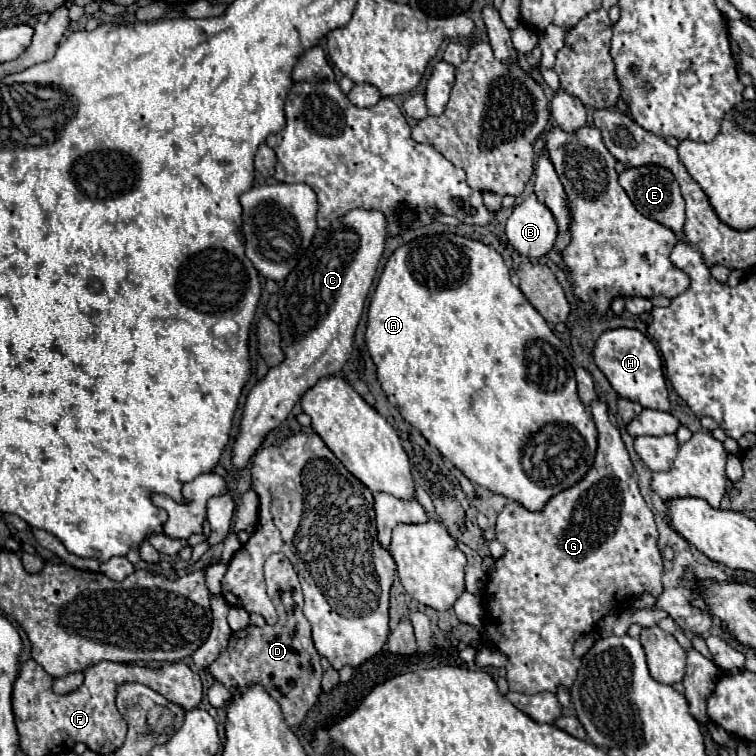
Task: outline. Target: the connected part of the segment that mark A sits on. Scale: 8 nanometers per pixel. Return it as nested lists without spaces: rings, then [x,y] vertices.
[[[429,234],[429,236],[421,236],[421,238],[415,238],[399,246],[387,258],[383,274],[379,276],[379,282],[375,286],[375,294],[371,296],[367,316],[369,316],[367,334],[365,334],[367,348],[377,366],[377,378],[389,402],[401,412],[401,416],[413,428],[417,428],[425,436],[425,440],[431,446],[435,446],[441,452],[445,460],[457,466],[471,482],[491,492],[513,498],[521,502],[527,510],[541,510],[541,506],[545,506],[545,502],[553,494],[557,494],[557,490],[565,490],[573,486],[573,482],[579,482],[585,476],[585,466],[589,470],[595,458],[597,430],[595,430],[591,414],[577,398],[577,386],[575,386],[569,348],[553,334],[549,324],[527,302],[523,292],[515,284],[511,284],[509,268],[505,266],[501,254],[495,248],[479,240],[463,238],[457,234]]]

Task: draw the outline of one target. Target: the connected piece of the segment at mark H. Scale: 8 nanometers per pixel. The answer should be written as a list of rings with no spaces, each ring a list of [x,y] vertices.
[[[615,328],[615,330],[603,332],[595,342],[593,358],[595,358],[595,364],[599,366],[599,370],[607,376],[607,380],[611,382],[611,386],[615,388],[615,392],[621,398],[639,402],[643,408],[669,410],[659,352],[651,344],[651,340],[647,336],[643,336],[639,330]]]

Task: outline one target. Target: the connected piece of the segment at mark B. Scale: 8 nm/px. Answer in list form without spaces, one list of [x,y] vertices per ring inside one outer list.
[[[531,194],[525,202],[513,208],[505,234],[519,256],[537,260],[553,250],[557,224],[553,214],[535,198],[535,194]]]

